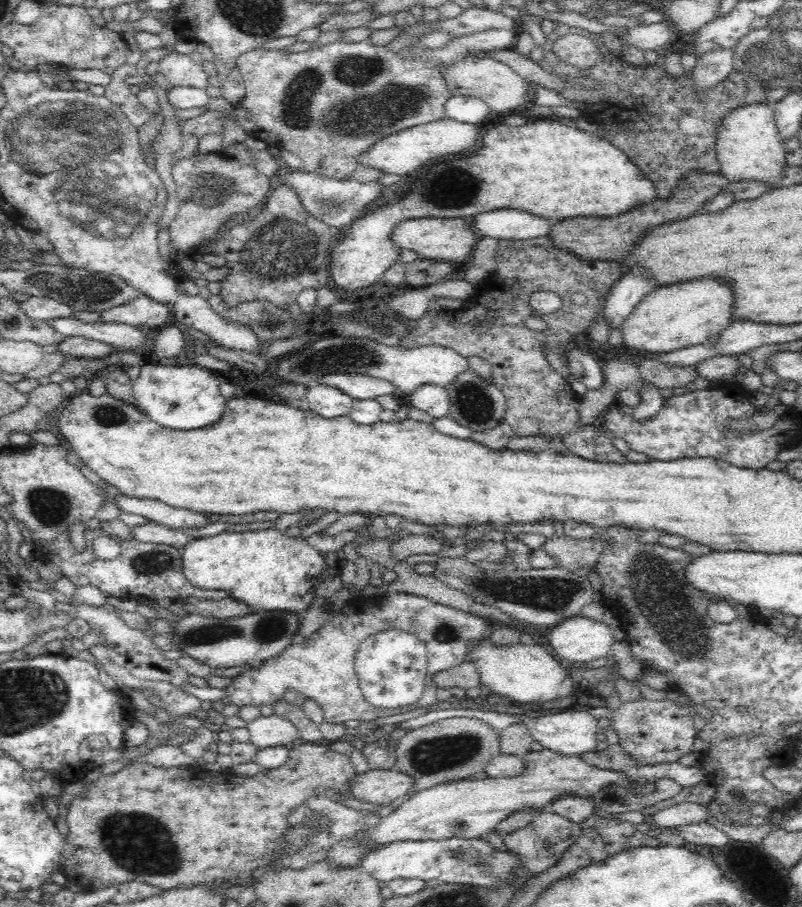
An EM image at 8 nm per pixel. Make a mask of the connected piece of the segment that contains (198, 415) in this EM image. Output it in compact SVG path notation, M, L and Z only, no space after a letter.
M147 359L132 386L136 406L158 425L166 429L193 430L214 425L224 414L226 398L218 391L219 381L219 374L198 365L183 366Z

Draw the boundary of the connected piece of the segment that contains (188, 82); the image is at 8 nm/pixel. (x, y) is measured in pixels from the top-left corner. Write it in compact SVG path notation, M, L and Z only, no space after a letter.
M172 51L159 60L159 72L162 73L173 86L194 86L206 89L209 85L208 75L204 73L202 65L192 61L190 55Z

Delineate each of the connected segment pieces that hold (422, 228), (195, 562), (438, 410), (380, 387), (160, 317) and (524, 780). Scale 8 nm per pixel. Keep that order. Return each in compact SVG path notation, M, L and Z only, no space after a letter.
M468 217L406 219L394 227L391 237L396 246L414 250L422 259L448 262L466 261L473 251L473 246L481 238L479 232L476 233L476 230L473 230L472 220Z
M277 528L244 531L223 531L206 537L195 537L182 548L183 573L196 588L205 590L226 590L229 596L251 606L251 612L258 609L283 609L283 612L302 612L313 601L313 592L318 588L320 572L326 563L319 550L307 543L301 535L288 536Z
M421 384L410 393L410 406L424 410L434 418L449 414L451 402L444 386Z
M334 373L324 376L318 382L339 388L354 399L376 399L378 396L394 395L400 397L398 387L386 380L374 376L355 373Z
M144 293L121 306L102 311L101 322L123 323L136 327L138 324L155 327L170 320L170 305L154 301Z
M550 749L528 751L524 756L526 770L516 778L488 777L484 780L462 779L446 782L433 788L414 794L382 822L368 832L364 840L337 842L328 852L328 863L332 867L356 867L363 855L377 845L386 845L395 841L428 841L453 837L484 837L511 813L523 809L545 809L552 800L562 794L588 797L601 789L616 783L628 787L625 772L602 770L588 765L580 756L566 756Z

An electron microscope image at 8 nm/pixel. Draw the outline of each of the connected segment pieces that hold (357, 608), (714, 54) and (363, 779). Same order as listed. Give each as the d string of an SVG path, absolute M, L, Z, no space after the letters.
M388 593L378 600L372 600L368 602L368 605L364 602L356 602L354 604L354 610L352 606L346 606L344 610L334 614L330 622L327 622L320 630L312 633L305 642L301 644L292 643L286 647L280 654L275 657L265 660L265 664L257 665L257 667L251 670L246 670L241 674L235 676L234 681L227 686L226 700L233 702L236 706L262 706L262 704L274 704L276 700L282 698L284 690L292 688L292 690L298 690L302 692L305 698L312 698L316 700L324 713L323 720L326 722L346 722L347 720L372 720L372 718L378 718L378 716L390 716L394 714L396 710L380 710L379 706L370 704L362 689L359 687L359 680L357 680L357 673L355 672L355 666L353 663L355 652L358 650L363 640L366 640L370 635L377 632L396 628L398 630L410 632L425 643L427 648L427 675L425 678L425 684L422 692L422 696L418 698L418 704L412 706L406 706L402 710L414 710L414 708L420 708L420 706L430 706L430 704L439 701L436 697L439 686L433 681L434 673L441 670L448 670L451 666L456 666L462 661L466 661L469 650L477 645L480 641L486 638L485 635L493 629L490 621L486 618L479 617L478 615L467 613L463 610L452 608L451 606L444 606L437 602L432 602L429 598L423 596L411 595L410 593Z
M720 49L704 53L688 72L698 89L711 89L722 82L732 71L732 49Z
M397 769L358 773L350 786L351 797L362 803L389 805L404 797L414 780Z

